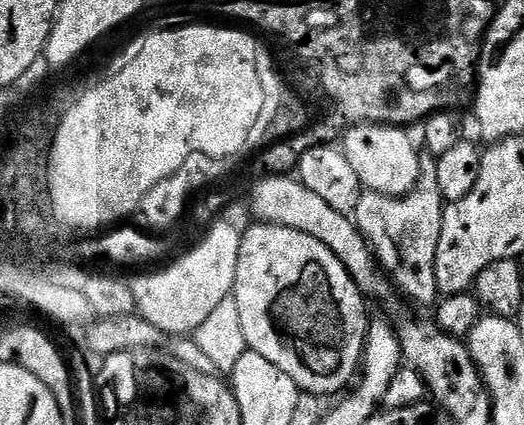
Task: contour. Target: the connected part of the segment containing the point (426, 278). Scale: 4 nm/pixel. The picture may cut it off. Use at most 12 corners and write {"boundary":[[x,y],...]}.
{"boundary":[[438,160],[406,195],[363,190],[352,213],[387,279],[439,302]]}

